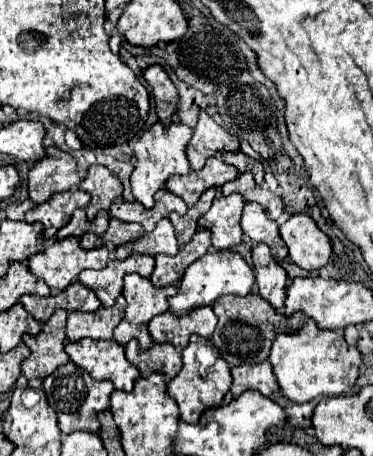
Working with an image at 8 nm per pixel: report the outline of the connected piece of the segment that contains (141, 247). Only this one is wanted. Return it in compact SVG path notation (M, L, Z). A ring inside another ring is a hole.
M163 218L163 220L159 220L159 224L153 232L145 234L139 240L131 240L131 242L117 246L115 256L117 256L117 260L123 260L123 258L127 258L129 254L135 254L135 252L149 254L149 256L157 256L157 254L173 256L173 254L177 254L177 250L179 250L179 244L177 244L177 238L175 238L173 224L169 222L169 218Z

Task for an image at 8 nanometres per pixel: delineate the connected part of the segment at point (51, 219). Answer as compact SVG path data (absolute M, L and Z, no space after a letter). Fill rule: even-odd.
M67 190L53 194L47 202L33 206L25 214L25 222L41 222L45 226L43 238L49 240L55 236L55 232L65 226L77 208L85 208L89 204L89 194L81 190Z

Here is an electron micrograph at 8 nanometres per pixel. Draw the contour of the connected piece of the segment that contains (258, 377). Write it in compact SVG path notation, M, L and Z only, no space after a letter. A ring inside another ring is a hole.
M261 362L253 366L241 364L231 368L231 374L233 374L233 386L231 386L233 396L239 396L245 390L259 390L263 396L271 396L279 390L279 384L275 380L269 362Z

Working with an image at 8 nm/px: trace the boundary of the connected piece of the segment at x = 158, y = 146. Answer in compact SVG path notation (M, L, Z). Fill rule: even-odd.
M157 122L151 128L147 128L143 136L137 140L135 144L137 164L131 172L131 188L133 188L135 200L141 202L145 208L153 206L153 194L165 186L169 176L187 174L191 170L189 160L185 156L185 148L191 136L193 136L193 130L181 122L171 122L169 126L163 126L161 122Z

